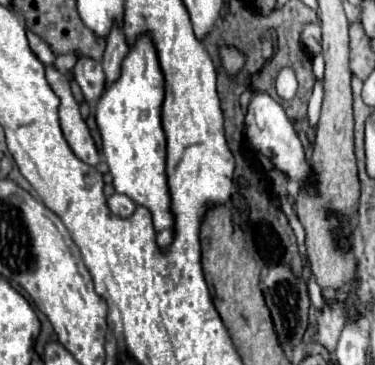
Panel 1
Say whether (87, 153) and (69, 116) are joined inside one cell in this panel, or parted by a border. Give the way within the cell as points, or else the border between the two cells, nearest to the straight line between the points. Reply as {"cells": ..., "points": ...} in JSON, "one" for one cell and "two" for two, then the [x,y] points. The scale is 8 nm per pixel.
{"cells":"one","points":[[79,144]]}

